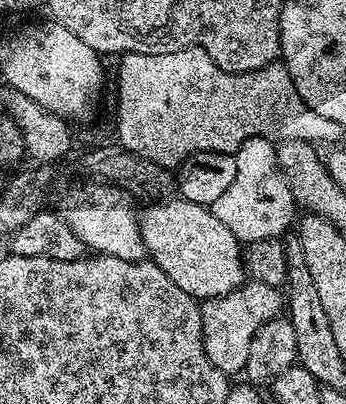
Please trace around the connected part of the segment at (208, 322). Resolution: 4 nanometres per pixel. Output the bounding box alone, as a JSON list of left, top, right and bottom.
[199,281,270,375]

